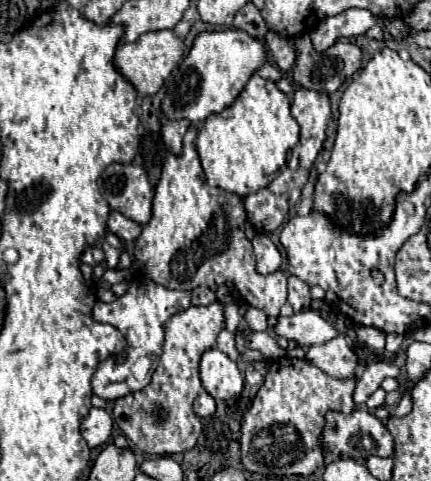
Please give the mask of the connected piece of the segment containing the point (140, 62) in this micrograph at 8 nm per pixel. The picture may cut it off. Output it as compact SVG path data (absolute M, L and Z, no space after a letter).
M157 30L157 32L147 32L135 42L125 42L117 48L115 52L115 66L133 82L137 92L141 94L155 94L165 78L171 74L171 70L179 64L179 60L185 54L185 42L183 38L175 36L173 30Z

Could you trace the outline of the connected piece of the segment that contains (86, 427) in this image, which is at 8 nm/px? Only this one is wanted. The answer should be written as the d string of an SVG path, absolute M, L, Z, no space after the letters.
M91 408L87 418L81 422L81 434L89 444L89 448L103 446L109 440L111 430L113 430L113 420L101 408Z

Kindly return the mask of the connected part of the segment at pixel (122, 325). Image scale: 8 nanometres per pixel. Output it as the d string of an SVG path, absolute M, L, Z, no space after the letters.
M133 278L129 290L121 298L117 298L109 304L97 302L93 306L93 318L97 322L115 326L125 336L127 356L123 362L101 360L101 364L97 366L97 370L91 378L93 394L97 394L103 400L117 400L121 396L127 396L131 392L145 388L151 381L154 368L152 360L157 360L161 356L165 320L177 312L187 310L189 306L191 306L191 292L167 290L149 278Z

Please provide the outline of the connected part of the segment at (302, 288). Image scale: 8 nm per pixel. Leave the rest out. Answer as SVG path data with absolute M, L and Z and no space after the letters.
M289 276L289 294L287 302L293 306L293 312L299 314L309 304L309 286L297 276Z

